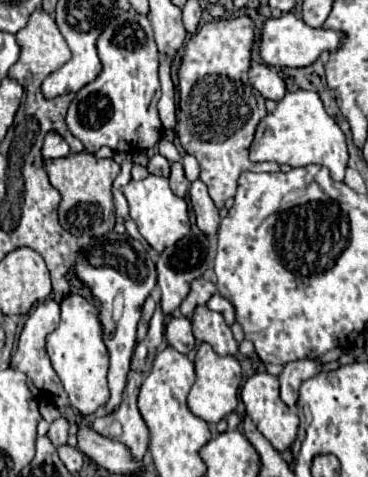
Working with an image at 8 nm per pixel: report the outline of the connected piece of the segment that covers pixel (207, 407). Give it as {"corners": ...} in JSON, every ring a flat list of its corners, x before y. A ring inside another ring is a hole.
{"corners":[[202,343,198,347,194,365,196,365,196,383,188,393,188,407,196,417,204,419,206,423,218,423,238,407,238,391,242,385,240,363,236,361,236,357,216,355,208,343]]}

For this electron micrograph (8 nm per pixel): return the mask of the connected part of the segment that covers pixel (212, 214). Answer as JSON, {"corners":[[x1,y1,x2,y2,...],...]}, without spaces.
{"corners":[[200,179,192,181,192,185,190,185,190,205,194,209,198,227,206,235,214,235,218,231,220,215,218,215,218,209,208,195,208,187]]}

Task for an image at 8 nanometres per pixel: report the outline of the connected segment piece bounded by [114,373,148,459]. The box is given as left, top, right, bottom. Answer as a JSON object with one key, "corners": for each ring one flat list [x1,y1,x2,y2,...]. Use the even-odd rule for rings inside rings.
{"corners":[[130,373,130,377,134,377,134,383,130,381,128,389,124,391,124,401,122,401,120,411,114,411,114,417,118,417,118,421,122,425,122,431,116,439,122,441,132,451,132,455,136,455,136,459,142,459,146,453,146,447,148,447,148,427,144,425,144,421,138,413,138,407,136,407,134,387,138,387,140,375]]}

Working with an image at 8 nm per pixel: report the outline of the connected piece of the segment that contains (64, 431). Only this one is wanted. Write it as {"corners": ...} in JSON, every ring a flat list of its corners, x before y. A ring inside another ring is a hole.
{"corners":[[64,417,56,419,56,421,50,425,48,437,52,439,52,443,54,443,56,447,60,447,60,445,66,443,66,439,68,439,68,427,70,427,70,423,68,423]]}

